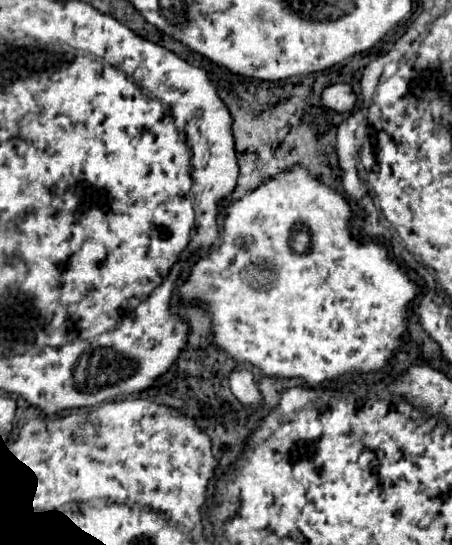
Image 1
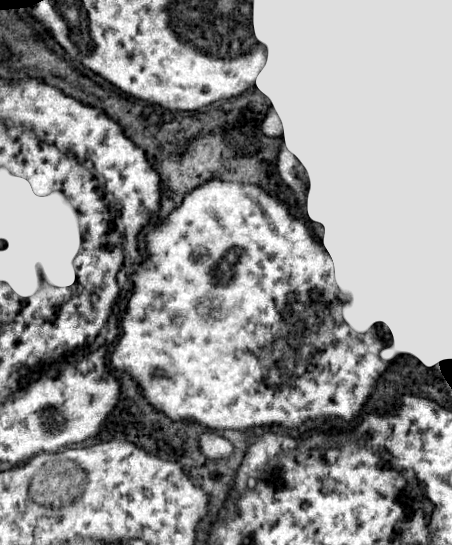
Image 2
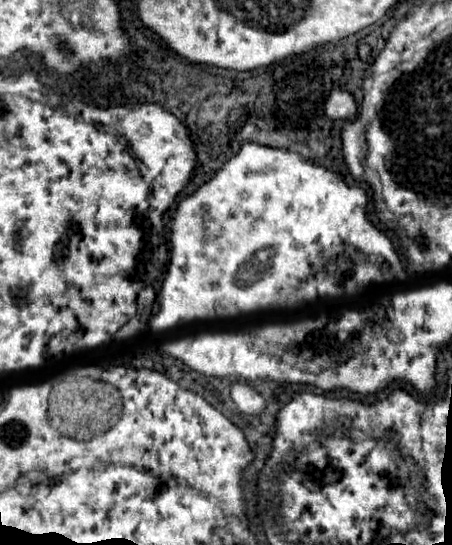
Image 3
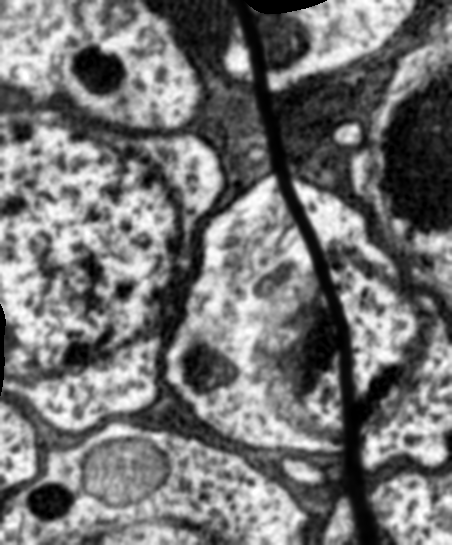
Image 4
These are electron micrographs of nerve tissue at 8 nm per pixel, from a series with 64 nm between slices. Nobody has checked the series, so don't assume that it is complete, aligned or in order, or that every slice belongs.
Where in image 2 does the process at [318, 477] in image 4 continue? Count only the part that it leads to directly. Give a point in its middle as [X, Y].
[214, 446]

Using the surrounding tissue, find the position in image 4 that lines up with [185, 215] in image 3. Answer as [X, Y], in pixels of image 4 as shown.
[220, 234]

